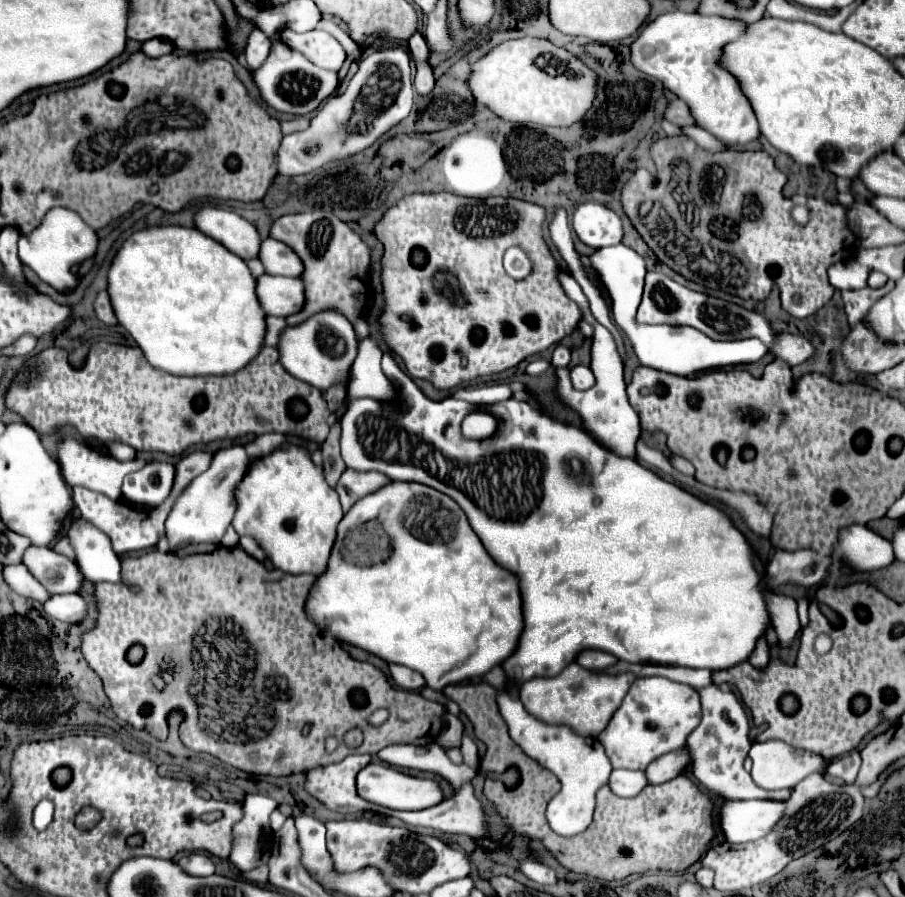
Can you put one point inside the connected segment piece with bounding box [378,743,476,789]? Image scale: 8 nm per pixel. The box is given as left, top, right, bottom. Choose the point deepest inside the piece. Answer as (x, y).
(434, 759)

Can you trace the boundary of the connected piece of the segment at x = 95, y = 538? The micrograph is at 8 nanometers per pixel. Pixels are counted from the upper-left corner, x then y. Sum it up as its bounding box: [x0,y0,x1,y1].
[68,519,122,583]

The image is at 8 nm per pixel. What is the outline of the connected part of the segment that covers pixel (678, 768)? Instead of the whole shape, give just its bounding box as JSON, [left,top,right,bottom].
[646,747,690,785]

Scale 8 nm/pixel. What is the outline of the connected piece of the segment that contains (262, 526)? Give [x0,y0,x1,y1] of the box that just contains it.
[234,445,344,575]

